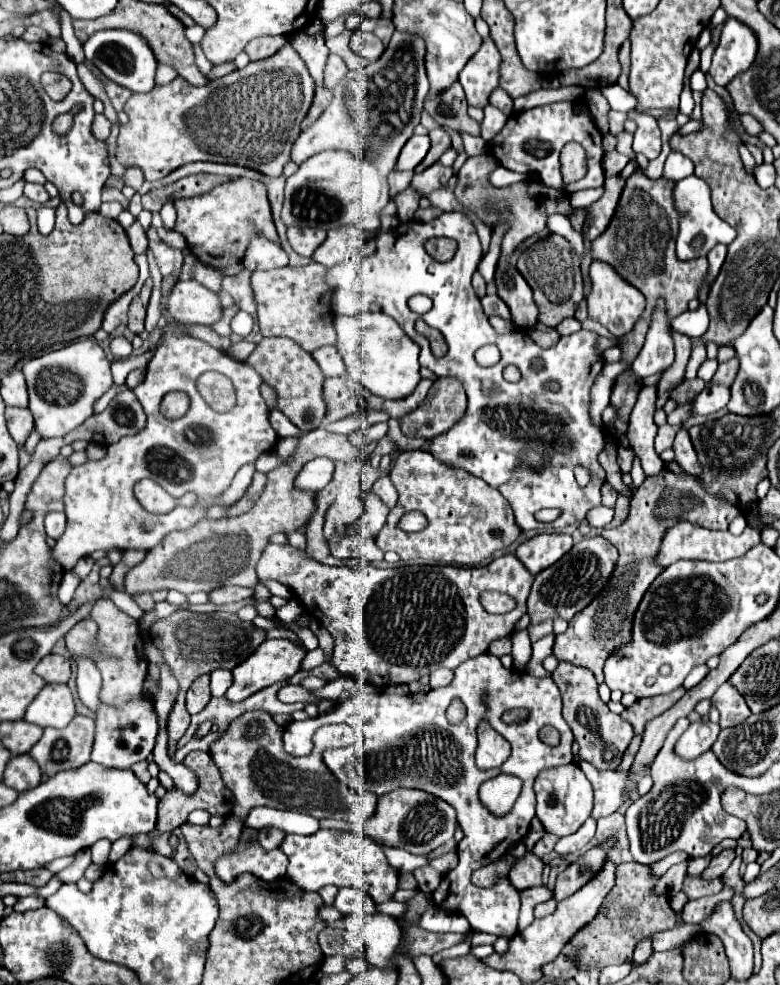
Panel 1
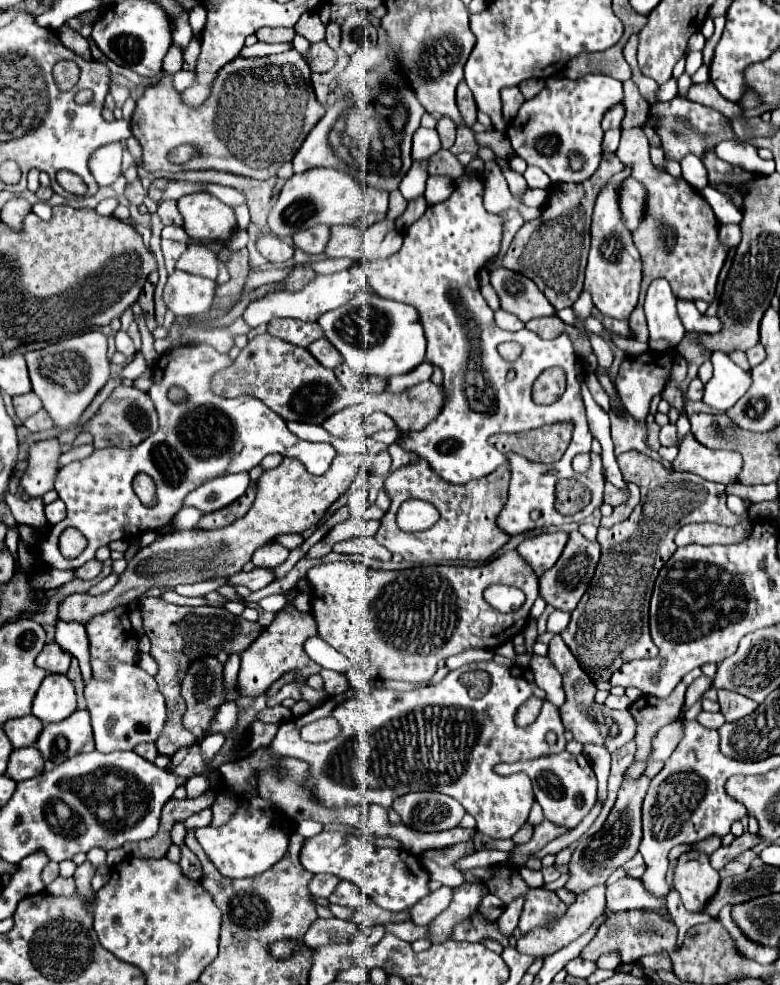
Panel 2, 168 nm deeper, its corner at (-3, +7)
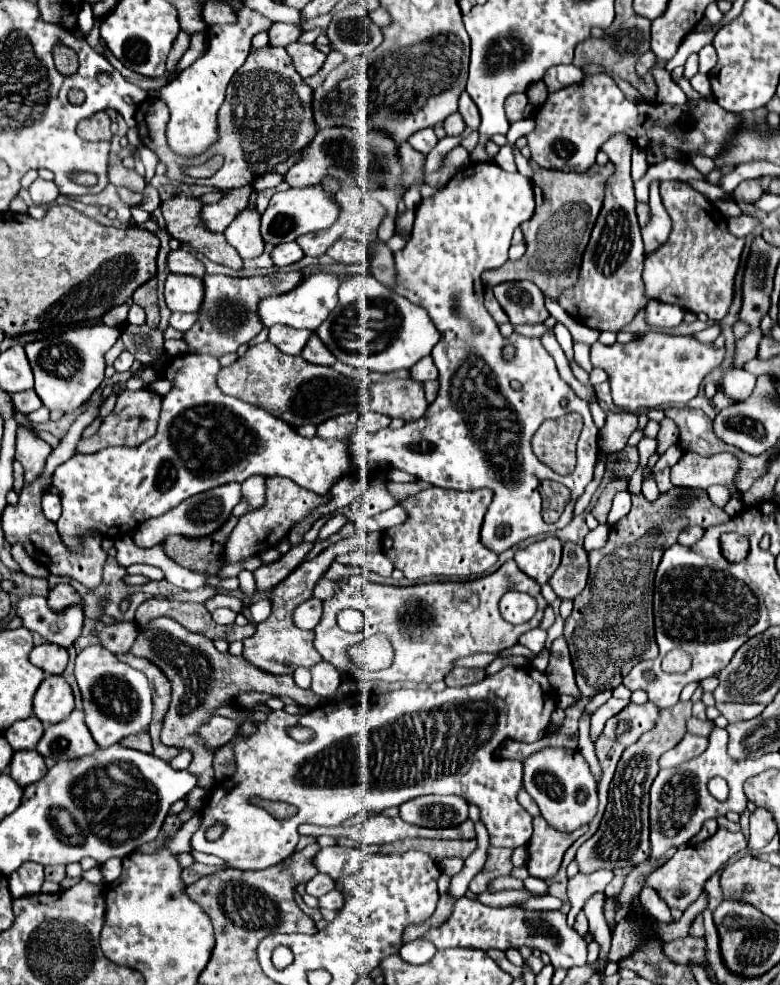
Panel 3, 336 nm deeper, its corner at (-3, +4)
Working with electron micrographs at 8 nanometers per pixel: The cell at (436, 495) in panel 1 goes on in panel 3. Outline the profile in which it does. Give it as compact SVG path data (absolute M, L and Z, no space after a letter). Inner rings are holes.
M429 487L413 497L397 501L397 505L407 511L407 519L383 533L383 553L407 579L457 581L479 577L497 561L497 553L481 545L481 525L491 501L493 491L485 487L465 493Z

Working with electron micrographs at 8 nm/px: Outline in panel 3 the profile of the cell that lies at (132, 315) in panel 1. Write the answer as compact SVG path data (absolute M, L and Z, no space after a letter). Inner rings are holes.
M153 277L133 293L133 303L143 307L147 313L147 325L155 329L159 325L159 307L157 307L157 279Z

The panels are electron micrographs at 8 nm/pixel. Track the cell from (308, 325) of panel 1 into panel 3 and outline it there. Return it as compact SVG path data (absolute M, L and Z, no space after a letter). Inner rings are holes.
M273 325L269 329L269 341L281 349L283 353L289 353L289 355L299 355L301 349L305 347L305 343L309 341L311 337L311 331L297 331L293 327L287 327L287 325Z

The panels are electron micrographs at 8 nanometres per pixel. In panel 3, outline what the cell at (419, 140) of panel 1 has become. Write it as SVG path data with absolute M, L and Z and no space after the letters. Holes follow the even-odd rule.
M429 127L429 129L421 129L421 131L417 131L415 135L411 135L407 143L409 143L413 149L417 149L419 153L427 155L427 153L437 145L437 135L433 133L431 127Z

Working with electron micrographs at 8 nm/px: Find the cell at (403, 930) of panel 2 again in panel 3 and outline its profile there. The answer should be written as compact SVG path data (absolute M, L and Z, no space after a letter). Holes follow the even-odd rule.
M461 897L453 905L453 913L447 921L443 921L439 927L429 929L423 935L425 941L431 941L437 949L447 947L471 947L471 949L519 949L519 947L531 947L539 949L541 953L547 953L551 957L551 963L555 969L569 969L571 965L585 965L587 963L587 945L581 941L581 935L567 927L565 915L561 911L523 911L519 907L503 907L493 909L485 907L479 901L471 901L467 897Z

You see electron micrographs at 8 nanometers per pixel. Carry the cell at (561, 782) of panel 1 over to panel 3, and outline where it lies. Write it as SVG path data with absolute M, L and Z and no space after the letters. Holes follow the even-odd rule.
M547 747L529 755L523 761L523 787L535 799L541 815L553 829L575 831L581 825L587 825L597 813L595 779L579 749Z

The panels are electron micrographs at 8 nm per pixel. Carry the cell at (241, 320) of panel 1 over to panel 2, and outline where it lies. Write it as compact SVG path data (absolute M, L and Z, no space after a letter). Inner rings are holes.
M335 272L329 276L321 276L317 274L317 278L313 278L313 282L309 282L309 286L297 290L297 292L283 292L283 294L267 294L255 302L251 302L247 306L247 310L243 312L243 320L255 328L259 324L267 324L271 318L275 316L283 316L283 318L295 318L295 320L305 320L305 322L317 322L321 314L335 310L343 304L347 304L359 290L357 280L349 274L349 272Z

